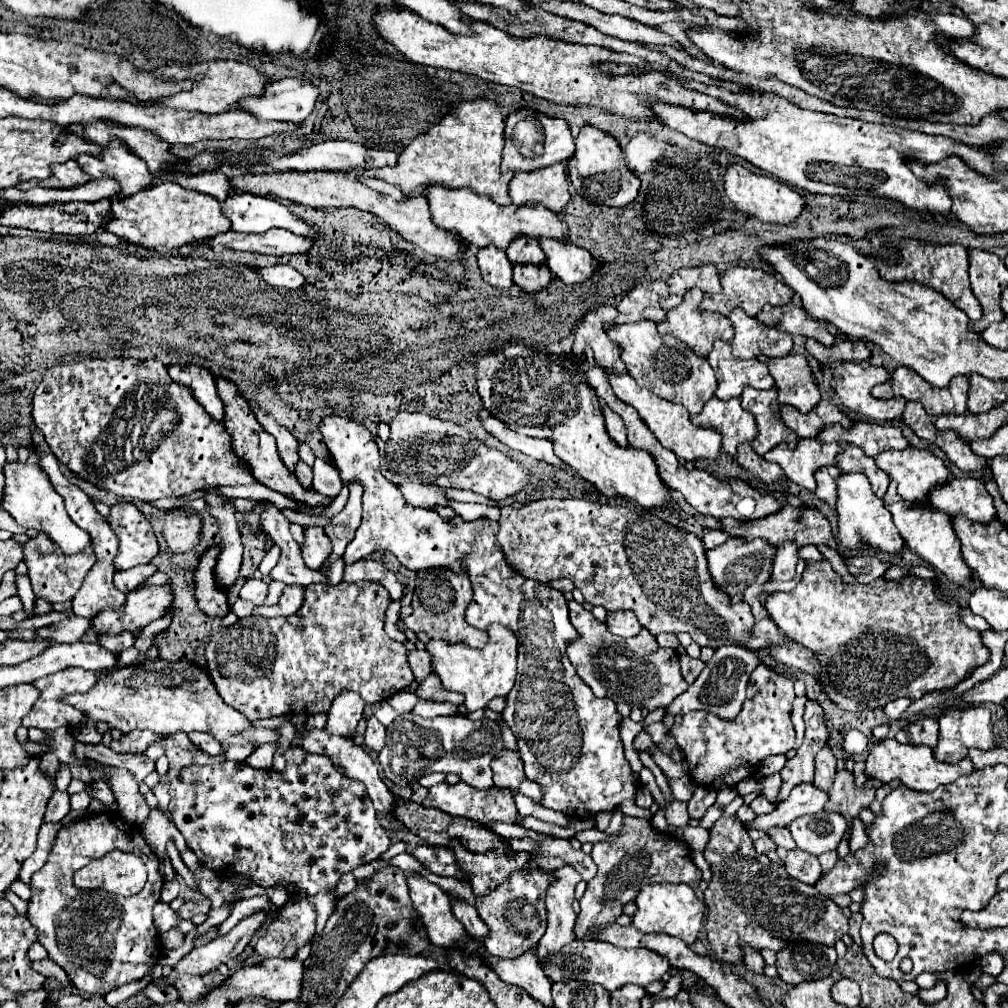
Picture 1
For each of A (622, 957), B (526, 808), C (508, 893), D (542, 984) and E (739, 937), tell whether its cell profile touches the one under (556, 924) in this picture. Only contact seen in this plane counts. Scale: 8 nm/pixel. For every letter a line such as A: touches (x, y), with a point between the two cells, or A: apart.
A: touches (557, 951)
B: apart
C: touches (546, 910)
D: touches (536, 955)
E: apart

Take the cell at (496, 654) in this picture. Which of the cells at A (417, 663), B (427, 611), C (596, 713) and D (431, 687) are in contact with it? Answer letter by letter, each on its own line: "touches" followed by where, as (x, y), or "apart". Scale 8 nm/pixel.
A: touches (431, 658)
B: touches (463, 642)
C: touches (517, 650)
D: touches (446, 688)

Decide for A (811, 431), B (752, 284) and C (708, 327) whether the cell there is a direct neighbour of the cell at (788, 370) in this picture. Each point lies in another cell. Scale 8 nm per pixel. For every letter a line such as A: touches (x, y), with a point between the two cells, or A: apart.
A: touches (797, 408)
B: apart
C: apart

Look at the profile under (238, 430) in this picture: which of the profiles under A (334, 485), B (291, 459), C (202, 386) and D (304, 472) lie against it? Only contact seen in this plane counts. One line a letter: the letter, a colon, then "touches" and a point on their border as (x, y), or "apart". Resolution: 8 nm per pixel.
A: touches (322, 494)
B: touches (272, 436)
C: touches (221, 399)
D: touches (300, 483)

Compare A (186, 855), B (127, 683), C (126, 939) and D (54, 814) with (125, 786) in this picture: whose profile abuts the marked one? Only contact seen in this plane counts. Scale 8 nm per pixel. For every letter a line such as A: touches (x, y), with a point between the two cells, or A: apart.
A: touches (146, 818)
B: apart
C: touches (130, 823)
D: apart

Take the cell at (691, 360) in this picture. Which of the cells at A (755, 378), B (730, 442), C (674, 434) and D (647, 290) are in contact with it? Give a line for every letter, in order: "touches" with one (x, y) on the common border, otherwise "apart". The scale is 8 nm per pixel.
A: touches (714, 374)
B: touches (702, 407)
C: touches (658, 394)
D: touches (637, 321)

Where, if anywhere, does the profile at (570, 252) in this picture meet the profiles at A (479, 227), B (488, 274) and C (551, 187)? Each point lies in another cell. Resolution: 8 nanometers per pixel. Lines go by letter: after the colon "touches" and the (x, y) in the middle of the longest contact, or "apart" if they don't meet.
A: touches (555, 239)
B: apart
C: apart

